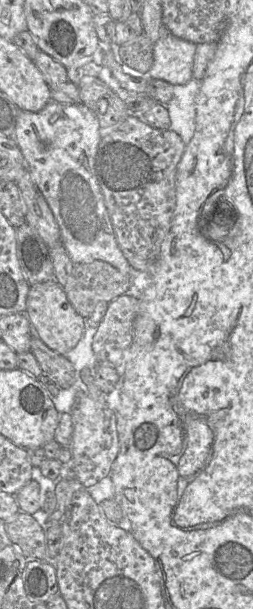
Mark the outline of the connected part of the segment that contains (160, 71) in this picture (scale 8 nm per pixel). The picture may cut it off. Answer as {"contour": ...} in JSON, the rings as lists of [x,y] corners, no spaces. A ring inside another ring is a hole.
{"contour":[[[161,25],[159,38],[154,43],[153,64],[148,74],[170,84],[186,84],[193,78],[193,65],[197,45],[180,39]]]}

